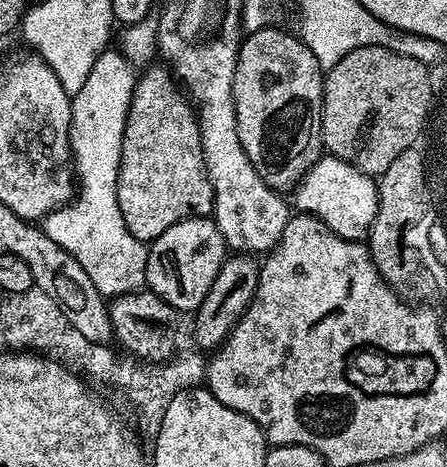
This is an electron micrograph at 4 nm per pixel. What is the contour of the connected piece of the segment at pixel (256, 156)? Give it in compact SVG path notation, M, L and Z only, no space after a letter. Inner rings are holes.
M271 24L264 25L261 30L250 31L239 43L239 55L233 72L233 104L237 116L237 136L241 136L241 148L245 148L245 156L249 156L261 180L265 180L265 184L280 192L287 192L298 186L299 181L324 153L321 112L325 72L317 64L317 56L313 56L302 38L291 34L286 34Z

